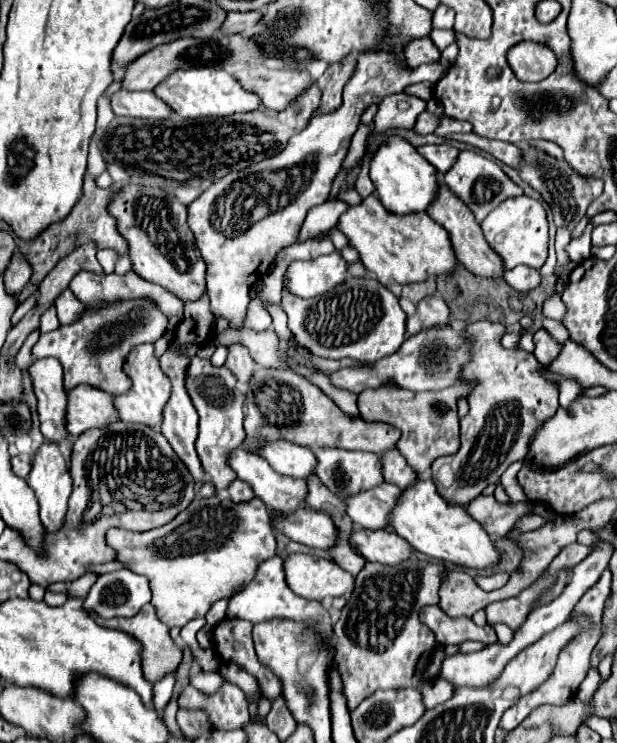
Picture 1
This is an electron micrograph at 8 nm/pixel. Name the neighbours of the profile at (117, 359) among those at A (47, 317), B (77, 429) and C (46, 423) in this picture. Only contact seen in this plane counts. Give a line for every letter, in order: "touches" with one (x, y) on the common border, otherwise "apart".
A: touches (50, 330)
B: touches (93, 386)
C: touches (60, 365)

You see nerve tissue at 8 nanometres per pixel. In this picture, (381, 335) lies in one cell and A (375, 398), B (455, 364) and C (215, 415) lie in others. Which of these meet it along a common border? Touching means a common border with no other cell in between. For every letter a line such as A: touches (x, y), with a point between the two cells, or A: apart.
A: apart
B: touches (390, 354)
C: apart

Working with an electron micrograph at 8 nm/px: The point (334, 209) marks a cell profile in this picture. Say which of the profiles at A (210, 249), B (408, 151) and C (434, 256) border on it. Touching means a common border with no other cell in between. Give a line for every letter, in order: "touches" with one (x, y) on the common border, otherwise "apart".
A: touches (306, 216)
B: apart
C: touches (341, 216)

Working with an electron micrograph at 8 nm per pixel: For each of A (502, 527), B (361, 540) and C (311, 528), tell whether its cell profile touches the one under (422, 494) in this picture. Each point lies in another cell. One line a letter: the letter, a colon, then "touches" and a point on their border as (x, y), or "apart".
A: touches (477, 520)
B: touches (403, 538)
C: apart

